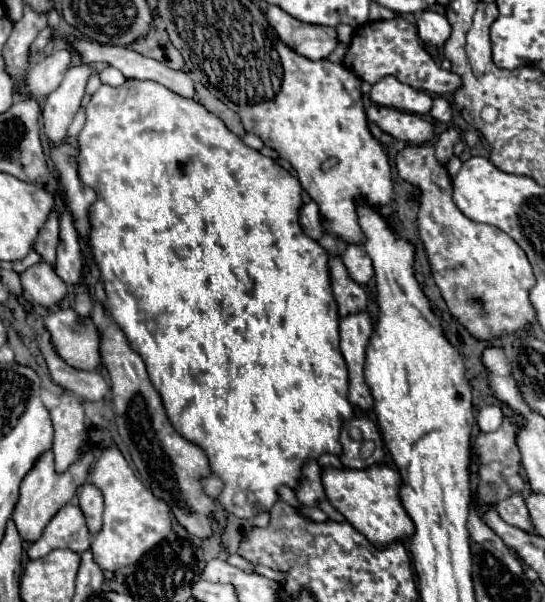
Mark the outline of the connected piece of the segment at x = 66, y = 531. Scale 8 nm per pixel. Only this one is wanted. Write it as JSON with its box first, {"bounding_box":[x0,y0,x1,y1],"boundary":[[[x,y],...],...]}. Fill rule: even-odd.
{"bounding_box":[27,504,91,560],"boundary":[[[65,504],[49,520],[41,538],[31,542],[27,554],[29,554],[29,558],[35,560],[39,556],[47,556],[47,552],[51,552],[55,548],[67,548],[67,550],[81,554],[89,546],[91,546],[91,536],[85,526],[83,512],[73,504]]]}

